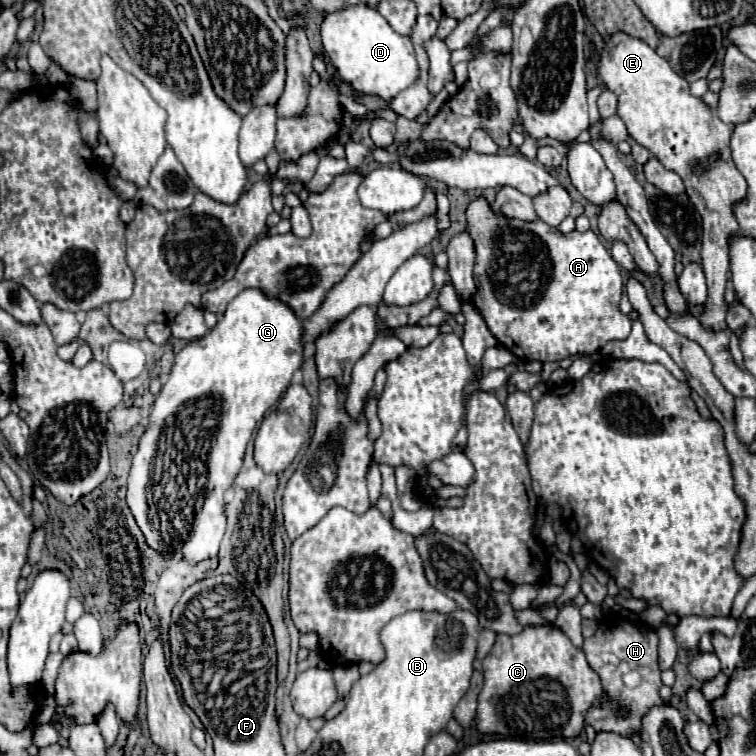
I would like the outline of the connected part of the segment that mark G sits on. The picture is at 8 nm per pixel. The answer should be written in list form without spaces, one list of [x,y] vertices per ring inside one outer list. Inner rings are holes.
[[[244,289],[240,295],[236,295],[230,303],[228,303],[228,309],[226,313],[218,319],[216,327],[210,329],[202,339],[196,339],[196,341],[190,341],[178,355],[176,355],[176,361],[174,361],[174,367],[170,371],[170,377],[168,381],[164,383],[158,399],[154,401],[154,409],[152,409],[152,415],[150,415],[150,421],[152,425],[146,429],[146,433],[142,435],[140,439],[140,445],[138,445],[138,451],[134,455],[134,461],[132,461],[132,471],[130,471],[130,477],[128,477],[128,507],[138,523],[138,527],[142,529],[144,537],[146,537],[146,543],[158,551],[158,543],[162,543],[162,551],[164,555],[172,555],[174,551],[182,551],[184,559],[188,559],[190,563],[198,563],[202,559],[208,559],[212,555],[218,553],[218,547],[220,547],[220,541],[222,541],[222,535],[224,535],[224,529],[226,529],[226,517],[224,517],[224,491],[232,487],[234,483],[234,477],[238,475],[238,471],[242,469],[242,459],[244,459],[244,451],[246,451],[246,445],[248,441],[252,439],[256,427],[260,425],[260,421],[264,419],[264,415],[280,401],[280,397],[284,395],[284,391],[288,389],[290,381],[292,381],[292,375],[302,367],[304,363],[304,343],[302,343],[302,335],[304,335],[304,325],[302,325],[302,319],[294,313],[292,307],[288,307],[286,303],[282,303],[280,299],[274,299],[274,297],[266,297],[262,293],[262,289]]]

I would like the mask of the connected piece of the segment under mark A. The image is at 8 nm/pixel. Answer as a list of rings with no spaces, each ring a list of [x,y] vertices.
[[[476,197],[468,209],[466,209],[466,229],[472,233],[474,239],[474,247],[476,247],[476,263],[474,263],[474,281],[478,283],[478,291],[474,293],[474,305],[478,307],[478,313],[482,315],[482,319],[486,319],[486,325],[490,327],[490,333],[506,347],[510,349],[518,359],[522,361],[542,361],[542,363],[556,363],[562,361],[564,357],[572,355],[572,353],[596,353],[598,349],[602,349],[608,341],[620,341],[626,339],[630,335],[630,319],[626,315],[620,313],[618,309],[618,301],[622,295],[622,275],[620,275],[620,267],[614,263],[612,255],[606,253],[604,243],[600,241],[600,237],[594,231],[586,231],[586,233],[578,233],[572,231],[566,235],[562,235],[558,229],[542,223],[542,221],[520,221],[520,219],[506,219],[504,215],[496,213],[492,209],[492,203],[486,197]]]

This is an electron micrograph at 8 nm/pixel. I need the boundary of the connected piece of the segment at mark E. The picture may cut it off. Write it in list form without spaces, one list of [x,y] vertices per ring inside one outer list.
[[[616,33],[610,37],[610,43],[606,43],[606,49],[602,53],[602,59],[598,63],[598,75],[602,77],[604,85],[618,95],[618,117],[626,123],[626,129],[630,137],[646,147],[666,169],[678,173],[684,181],[686,195],[690,197],[690,203],[694,203],[694,209],[702,217],[702,269],[708,283],[708,301],[702,309],[702,327],[714,327],[714,331],[722,331],[726,327],[726,315],[728,305],[724,301],[724,289],[728,283],[728,237],[738,233],[738,221],[734,217],[734,207],[742,203],[748,195],[748,183],[744,175],[738,171],[732,149],[730,149],[730,135],[732,127],[718,119],[716,107],[710,107],[704,103],[704,99],[690,95],[690,83],[682,79],[668,63],[662,59],[652,47],[648,47],[644,41],[634,39],[624,33]]]

